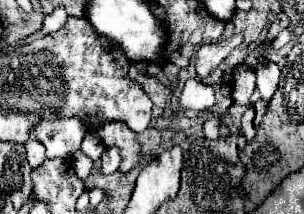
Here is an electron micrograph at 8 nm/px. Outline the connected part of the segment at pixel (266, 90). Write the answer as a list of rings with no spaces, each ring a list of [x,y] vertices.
[[[258,63],[254,73],[256,73],[256,87],[258,87],[262,99],[270,101],[270,97],[278,89],[280,67],[276,63]]]

